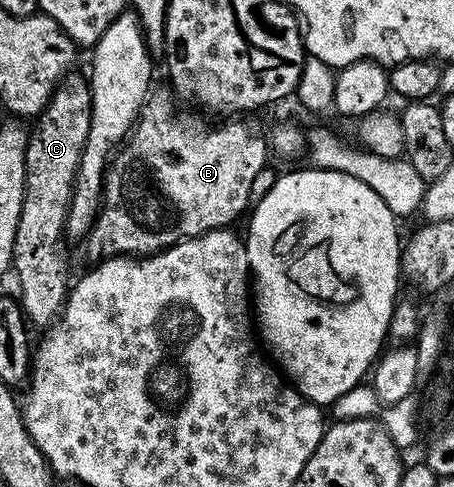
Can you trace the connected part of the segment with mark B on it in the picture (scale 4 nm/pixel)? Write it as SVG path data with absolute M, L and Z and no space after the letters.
M166 97L147 100L129 137L107 164L106 180L102 182L104 204L99 208L88 234L90 253L96 257L94 259L103 255L159 253L177 241L185 241L187 237L198 237L213 229L233 226L233 221L242 212L247 212L251 204L250 192L266 165L268 141L267 138L265 141L258 137L252 126L242 122L245 120L223 121L226 121L223 125L209 129L200 118L188 113L177 113L173 103Z

